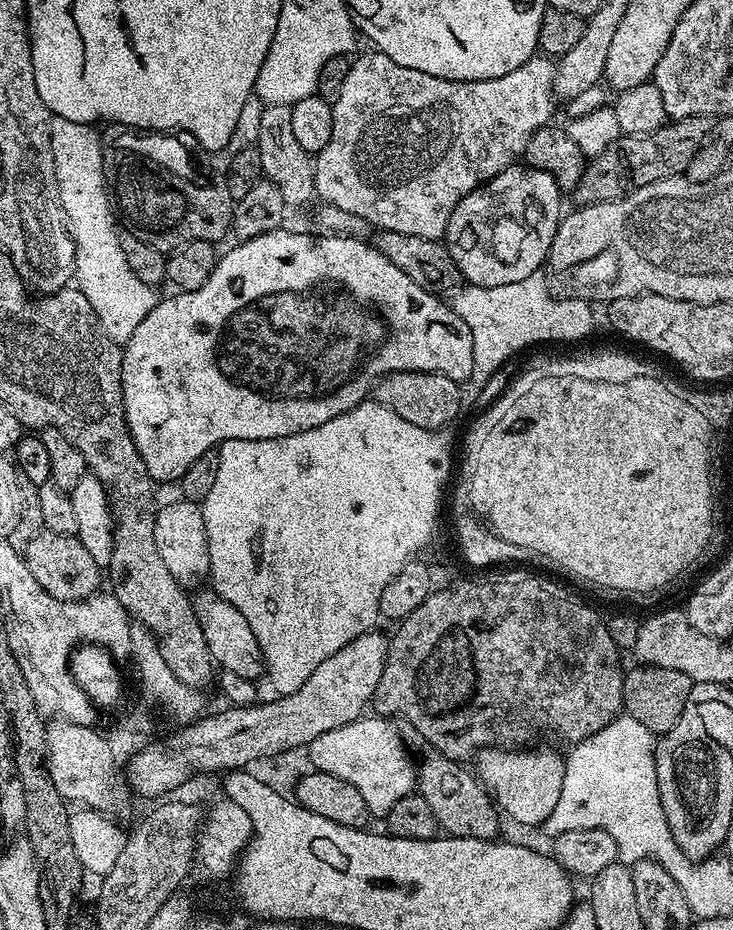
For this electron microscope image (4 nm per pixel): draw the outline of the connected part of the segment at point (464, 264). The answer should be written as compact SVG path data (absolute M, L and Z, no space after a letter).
M520 162L502 170L497 176L490 178L470 194L466 194L466 198L462 198L458 206L454 206L454 214L450 214L450 222L442 237L443 243L448 246L450 258L454 258L458 266L461 277L468 284L489 288L510 286L510 282L522 282L522 278L537 275L545 267L548 251L554 242L554 234L562 219L560 199L562 193L554 178L550 178L550 174L537 168L529 168Z

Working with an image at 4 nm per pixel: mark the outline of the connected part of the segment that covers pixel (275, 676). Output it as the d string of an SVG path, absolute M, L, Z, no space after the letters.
M369 398L358 406L346 410L346 414L338 414L338 418L330 418L330 422L322 422L322 426L314 426L314 430L302 430L298 434L290 434L286 438L226 440L219 445L218 451L220 453L218 475L214 477L214 486L210 486L210 494L206 494L206 498L200 504L202 518L205 522L205 536L208 539L208 571L210 573L210 581L212 580L210 588L211 591L217 592L222 598L226 598L226 602L230 602L230 606L234 606L234 610L238 610L238 614L242 614L242 618L246 618L246 622L250 622L250 630L254 630L254 638L258 638L258 646L264 655L267 679L272 679L273 686L277 688L275 691L279 695L285 696L294 690L298 690L298 686L302 686L302 682L306 682L306 678L310 678L310 674L314 674L314 670L318 670L318 666L322 666L322 662L326 662L326 658L330 658L330 654L342 650L342 646L346 646L346 642L358 638L364 632L373 631L377 627L376 620L379 621L381 619L380 599L382 598L382 590L386 590L386 586L396 577L398 570L402 570L402 566L419 553L416 551L422 547L422 542L424 542L424 528L430 529L433 533L437 531L438 517L432 513L432 488L443 489L445 487L440 481L440 448L432 448L432 442L424 440L424 436L420 436L420 434L398 432L394 426L388 424L388 408L382 406L382 418L380 418L380 404L377 404L375 399Z

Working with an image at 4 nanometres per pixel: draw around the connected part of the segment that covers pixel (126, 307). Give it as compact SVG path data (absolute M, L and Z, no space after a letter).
M53 119L52 133L50 134L50 150L54 150L54 170L58 182L58 194L62 202L64 217L68 220L68 229L72 240L76 244L76 266L74 280L80 292L90 302L98 322L104 333L121 346L127 344L130 334L138 330L142 318L154 310L158 299L157 289L153 285L142 282L134 270L126 262L118 240L118 224L114 219L114 208L110 203L108 187L104 185L104 154L105 145L100 145L100 136L97 129L91 124L70 122L69 120Z

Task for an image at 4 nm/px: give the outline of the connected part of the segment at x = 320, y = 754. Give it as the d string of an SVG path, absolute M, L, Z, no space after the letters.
M368 714L346 726L338 726L338 730L322 734L306 748L313 769L350 782L362 794L369 813L380 818L387 817L390 806L394 806L398 798L413 795L416 788L414 760L408 757L409 749L401 740L399 731L388 724L391 723L387 719Z

